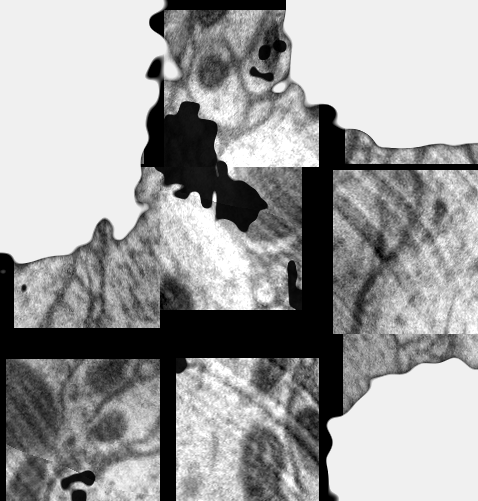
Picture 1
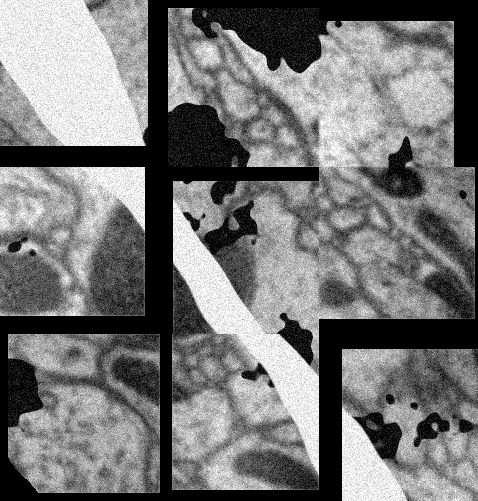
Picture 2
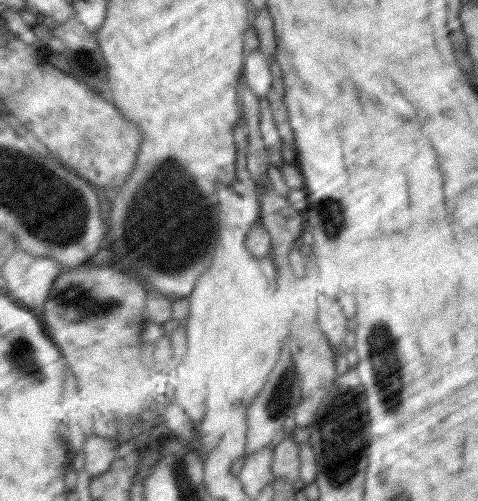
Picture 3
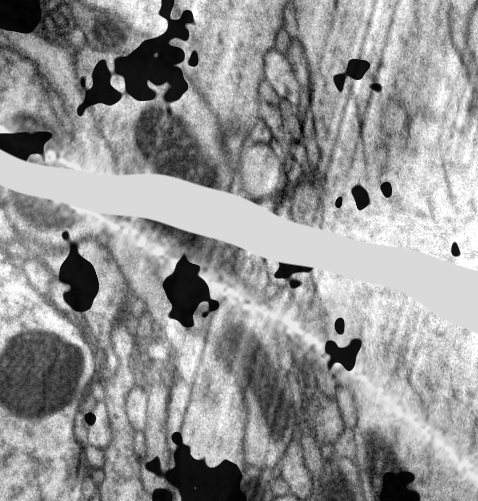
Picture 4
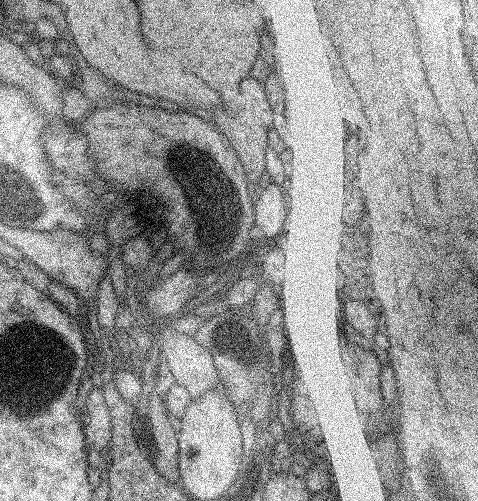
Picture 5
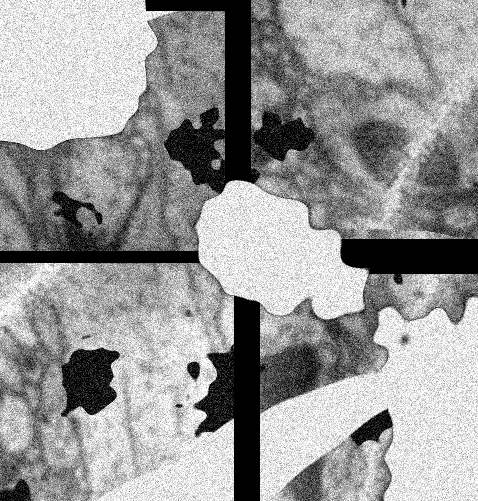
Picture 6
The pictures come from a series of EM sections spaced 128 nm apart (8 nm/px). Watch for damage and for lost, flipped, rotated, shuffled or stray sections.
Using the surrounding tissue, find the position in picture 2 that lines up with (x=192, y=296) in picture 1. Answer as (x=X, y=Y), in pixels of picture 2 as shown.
(x=312, y=317)

